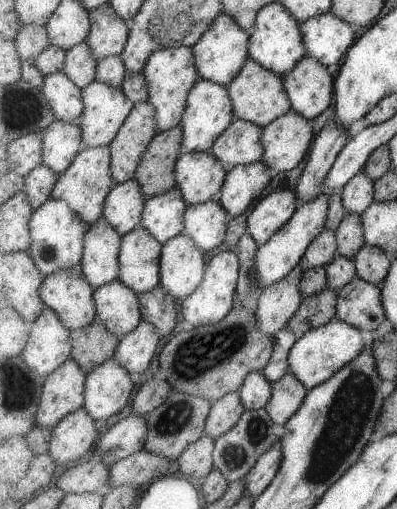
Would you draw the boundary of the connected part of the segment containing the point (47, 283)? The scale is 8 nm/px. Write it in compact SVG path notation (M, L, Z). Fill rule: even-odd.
M81 267L45 276L40 289L48 308L57 311L71 331L97 321L95 293Z

